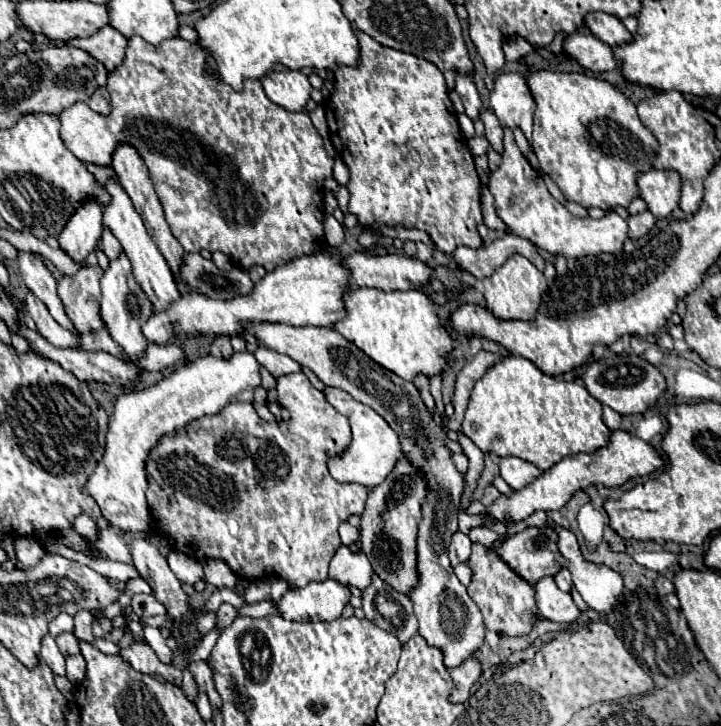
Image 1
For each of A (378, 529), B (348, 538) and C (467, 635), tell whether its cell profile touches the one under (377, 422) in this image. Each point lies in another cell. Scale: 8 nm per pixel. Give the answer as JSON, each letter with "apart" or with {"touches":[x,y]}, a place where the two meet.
{"A":{"touches":[387,475]},"B":"apart","C":{"touches":[375,412]}}

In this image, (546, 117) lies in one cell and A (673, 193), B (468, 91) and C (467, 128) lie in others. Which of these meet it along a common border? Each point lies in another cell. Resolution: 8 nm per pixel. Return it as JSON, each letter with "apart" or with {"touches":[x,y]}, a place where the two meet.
{"A":{"touches":[636,182]},"B":"apart","C":"apart"}

